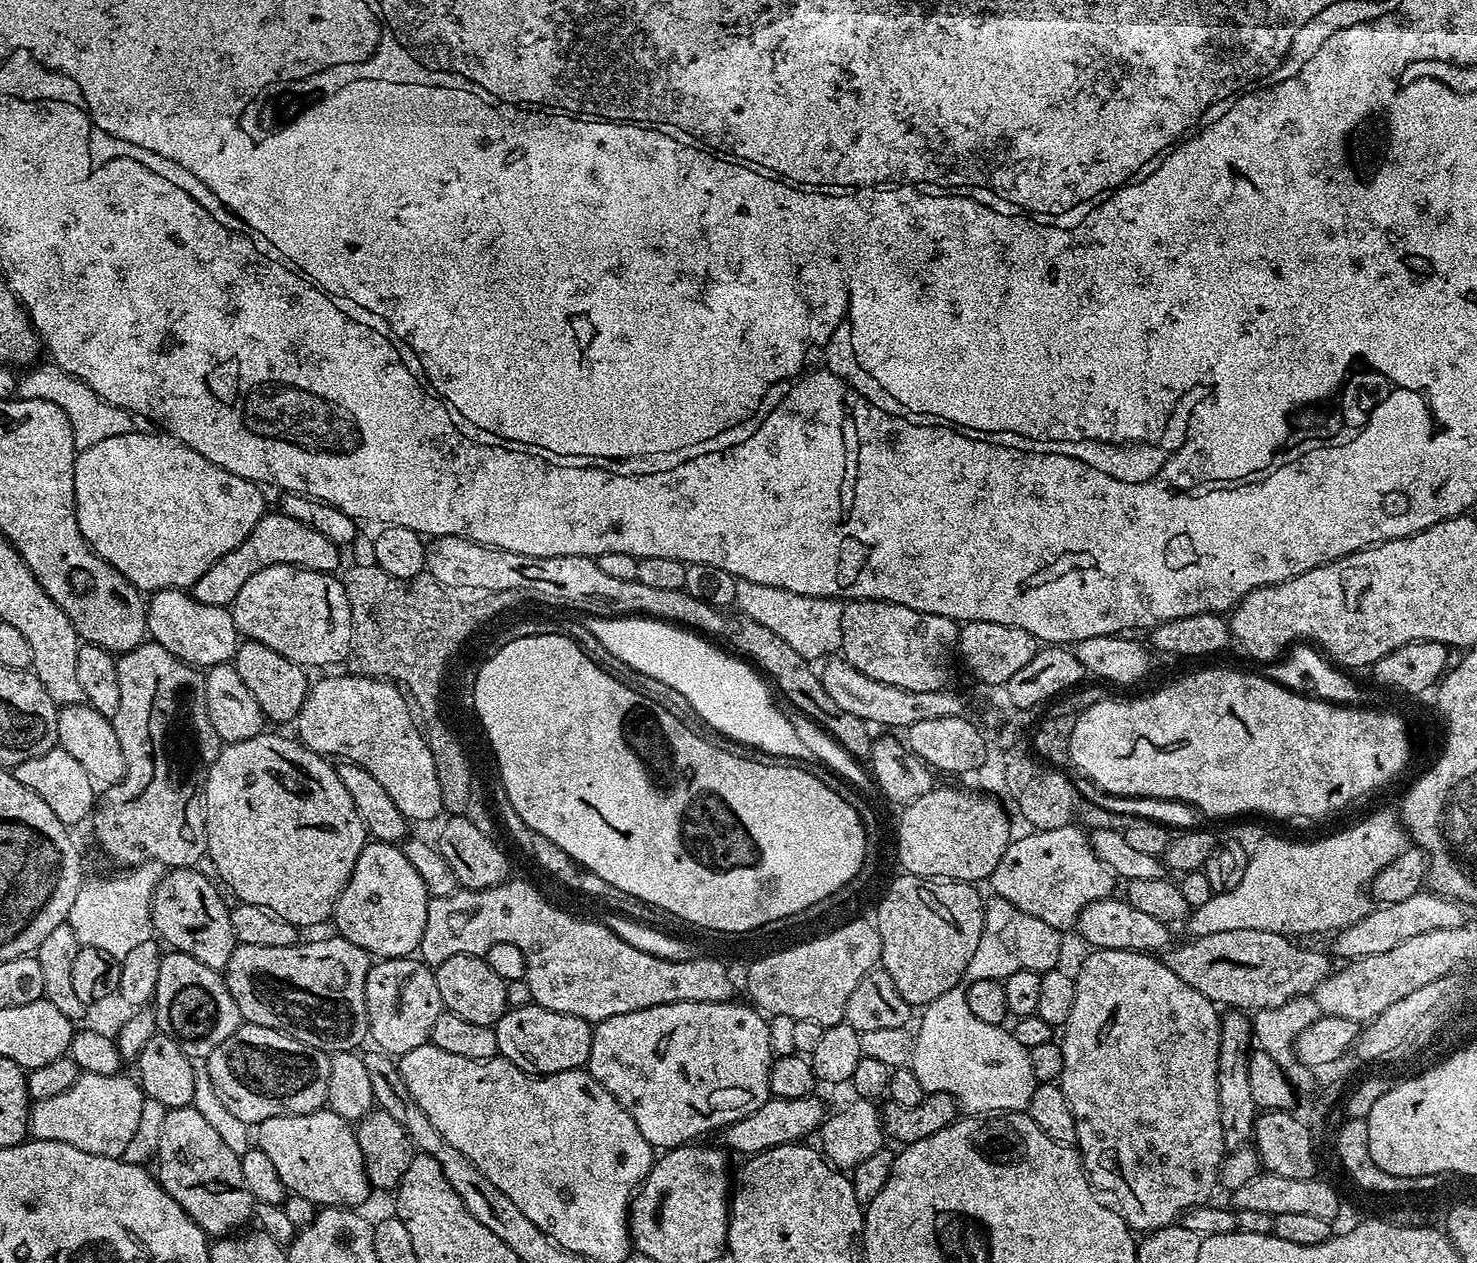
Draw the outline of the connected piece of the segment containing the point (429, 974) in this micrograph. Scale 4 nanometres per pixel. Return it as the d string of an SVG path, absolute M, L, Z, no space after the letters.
M399 956L398 958L377 959L372 969L366 974L366 1010L368 1011L368 1035L371 1043L379 1051L387 1052L393 1058L399 1058L410 1050L418 1050L418 1046L429 1043L432 1039L434 1022L438 1022L438 1014L444 1008L442 998L438 994L436 973L419 958Z

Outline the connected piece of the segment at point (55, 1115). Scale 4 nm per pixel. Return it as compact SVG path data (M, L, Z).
M85 1072L76 1079L74 1086L70 1086L70 1090L54 1094L54 1098L35 1101L30 1108L31 1135L37 1140L53 1140L78 1146L78 1150L86 1150L86 1154L123 1157L130 1138L134 1138L134 1130L138 1130L138 1117L142 1115L142 1102L146 1098L139 1083L131 1075L124 1075L103 1076Z

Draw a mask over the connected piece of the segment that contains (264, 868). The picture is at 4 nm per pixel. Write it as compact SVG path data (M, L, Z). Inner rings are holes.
M265 730L254 738L246 738L242 742L224 744L221 747L215 762L209 767L207 779L203 782L204 808L208 811L204 816L203 835L206 837L206 856L209 861L212 859L218 880L220 875L219 883L225 889L228 887L237 896L235 899L239 903L268 908L271 912L286 918L286 922L290 922L297 929L303 930L311 924L322 923L327 916L329 919L335 913L338 898L354 870L354 862L358 862L358 854L362 854L364 849L366 829L364 819L358 814L354 802L350 802L350 794L346 794L346 786L342 786L342 778L338 778L335 767L325 757L311 752L299 739L289 736L275 736L271 730Z

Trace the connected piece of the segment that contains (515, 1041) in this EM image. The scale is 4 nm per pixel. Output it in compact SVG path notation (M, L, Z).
M533 1002L509 1008L494 1027L500 1055L524 1072L551 1074L584 1068L590 1058L593 1025L582 1018L574 1018L574 1014L546 1010Z

